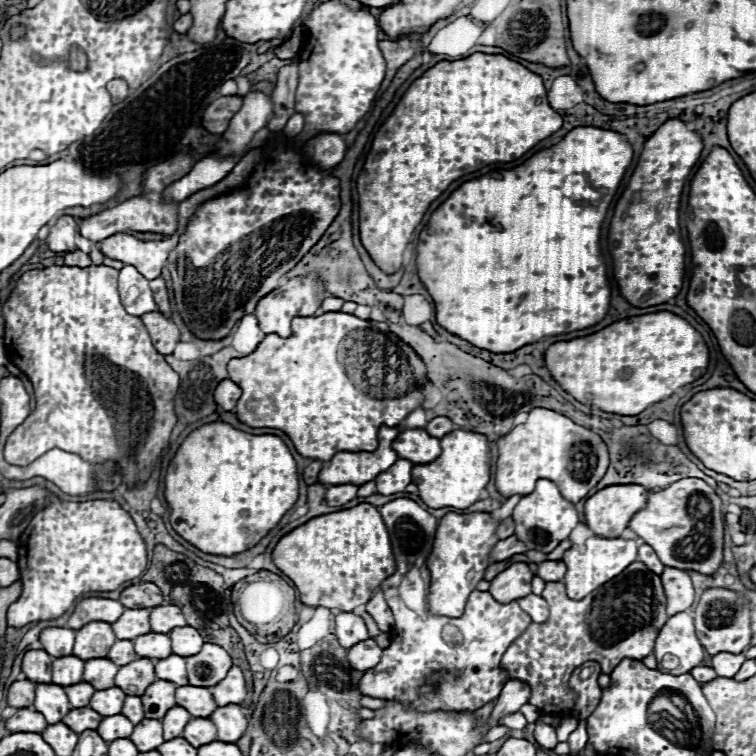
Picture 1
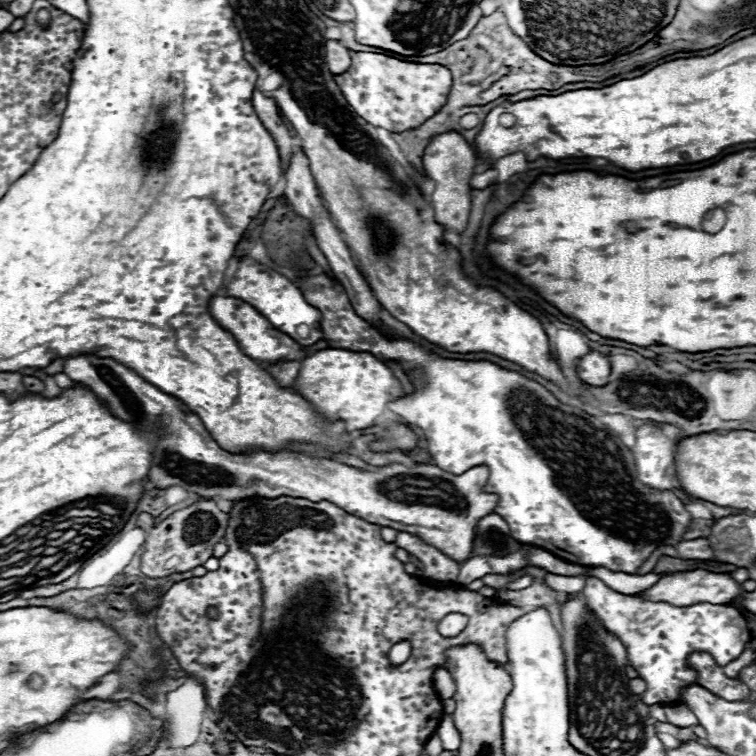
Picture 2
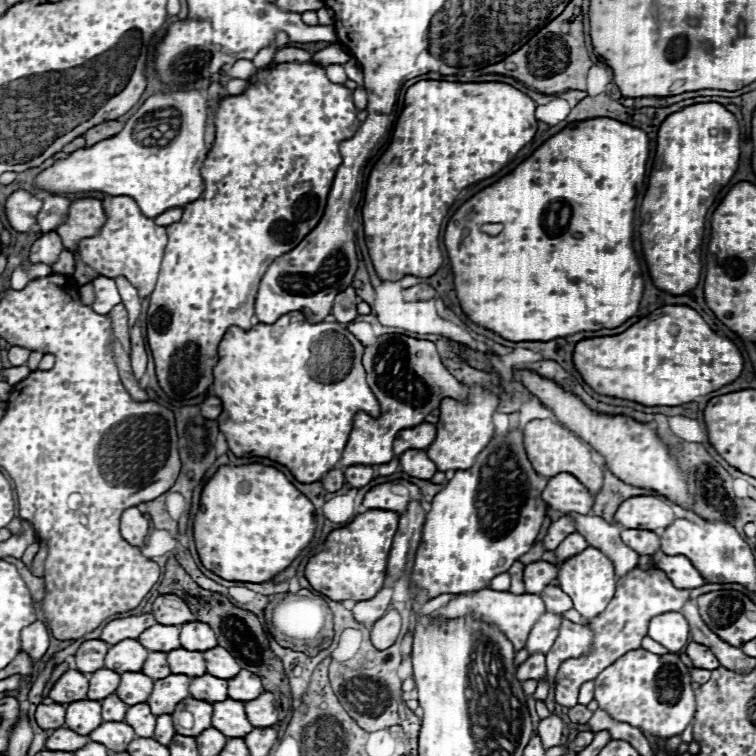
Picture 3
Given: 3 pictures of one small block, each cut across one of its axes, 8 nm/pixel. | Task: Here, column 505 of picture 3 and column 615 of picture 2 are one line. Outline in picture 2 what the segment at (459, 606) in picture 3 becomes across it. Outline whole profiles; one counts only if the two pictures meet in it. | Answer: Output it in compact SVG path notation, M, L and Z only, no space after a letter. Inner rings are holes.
M588 578L582 594L604 626L622 640L628 650L628 660L632 662L630 666L648 684L648 690L640 696L644 704L678 704L682 688L696 684L698 676L686 668L690 652L708 652L718 666L726 666L736 660L752 640L744 614L738 608L730 608L730 604L698 602L692 606L674 606L650 602L640 596L614 592L598 578Z

